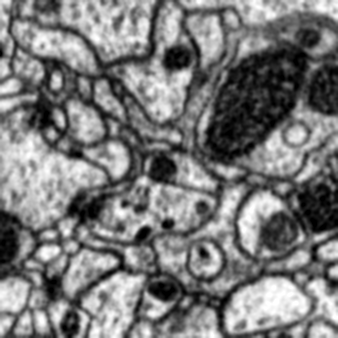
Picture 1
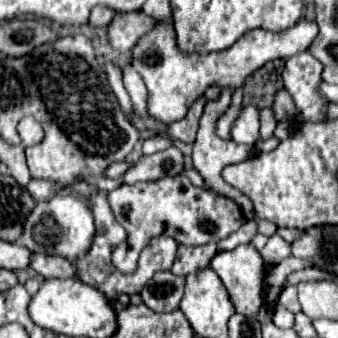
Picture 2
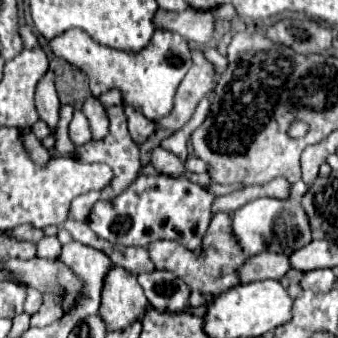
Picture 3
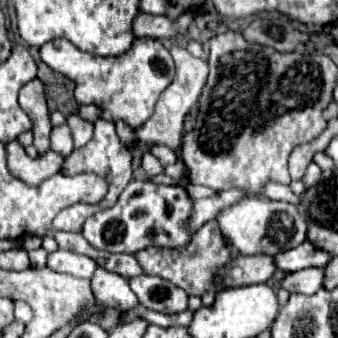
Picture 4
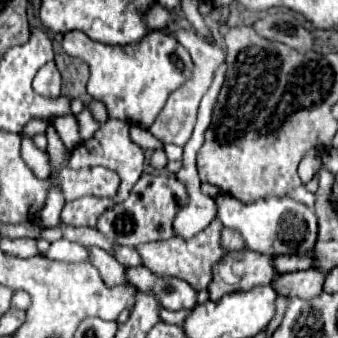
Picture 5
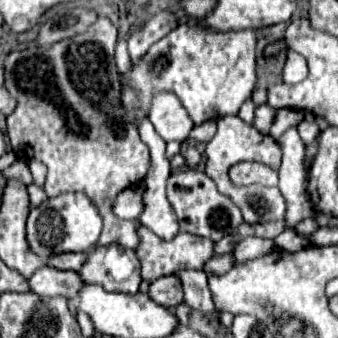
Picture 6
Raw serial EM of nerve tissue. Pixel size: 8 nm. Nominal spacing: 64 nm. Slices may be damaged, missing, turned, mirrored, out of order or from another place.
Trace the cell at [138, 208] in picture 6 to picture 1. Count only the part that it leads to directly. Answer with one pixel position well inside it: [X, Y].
[269, 231]

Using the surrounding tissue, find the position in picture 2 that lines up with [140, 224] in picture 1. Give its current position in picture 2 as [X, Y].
[188, 222]

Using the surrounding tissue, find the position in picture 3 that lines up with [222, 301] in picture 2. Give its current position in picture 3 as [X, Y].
[105, 301]

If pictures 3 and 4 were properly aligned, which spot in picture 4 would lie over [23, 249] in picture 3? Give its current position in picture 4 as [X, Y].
[15, 260]

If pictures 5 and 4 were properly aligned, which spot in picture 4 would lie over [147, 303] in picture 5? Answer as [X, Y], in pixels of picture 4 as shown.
[141, 309]

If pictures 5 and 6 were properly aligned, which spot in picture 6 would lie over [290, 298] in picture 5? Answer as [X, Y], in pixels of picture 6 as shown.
[58, 295]

